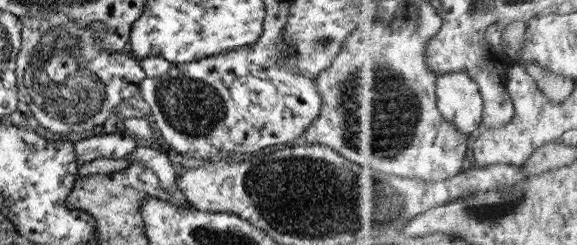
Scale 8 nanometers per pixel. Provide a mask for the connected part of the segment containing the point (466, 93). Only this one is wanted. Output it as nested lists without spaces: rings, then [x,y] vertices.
[[[469,73],[440,75],[436,95],[445,120],[468,135],[477,133],[477,128],[483,122],[485,103],[480,86]]]

